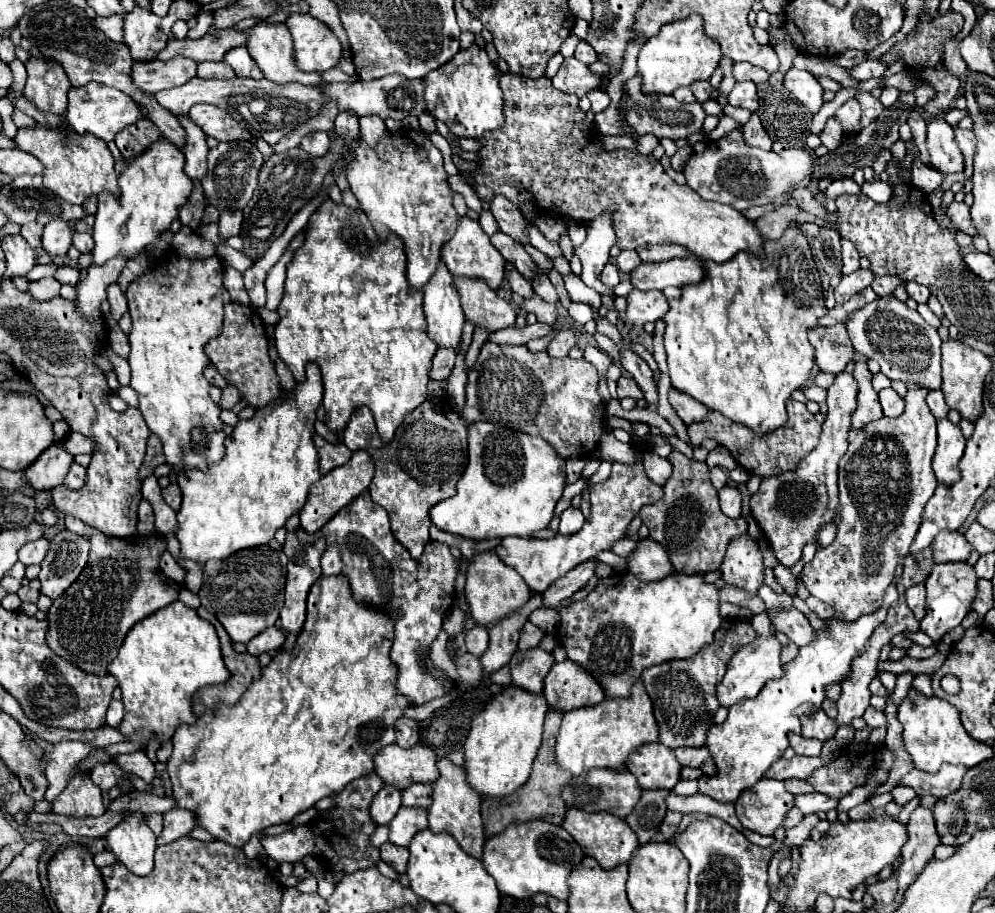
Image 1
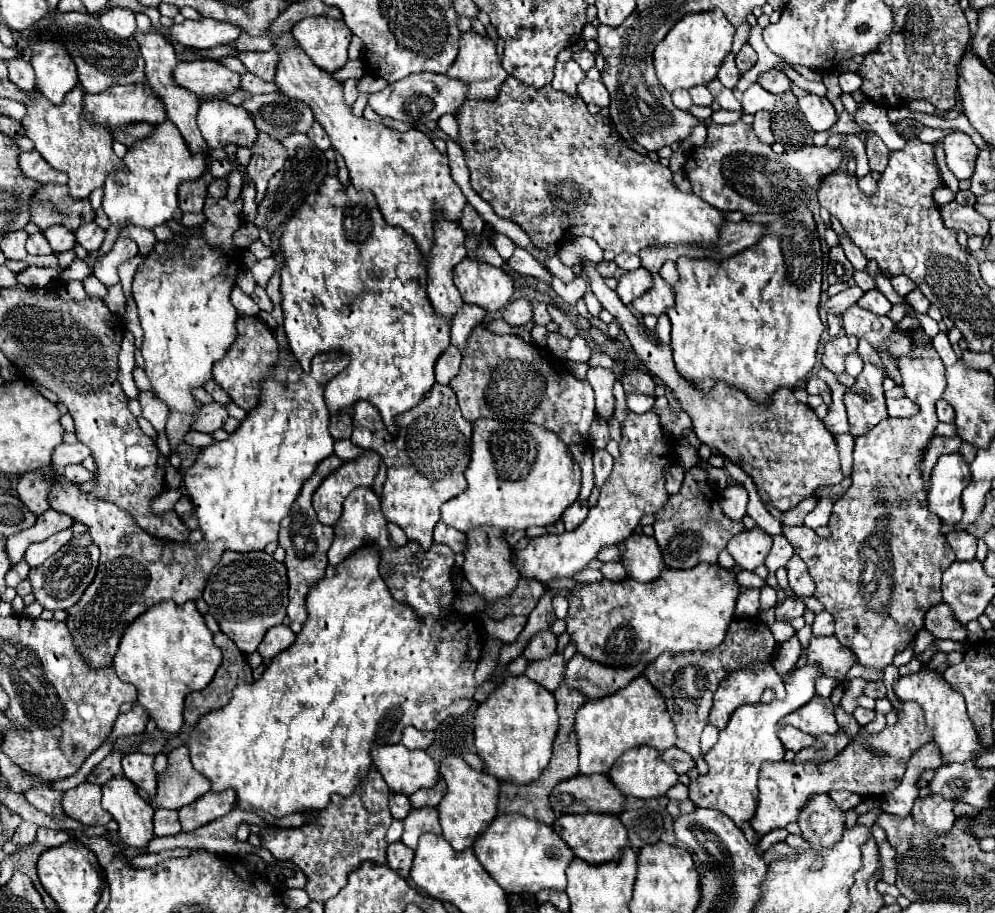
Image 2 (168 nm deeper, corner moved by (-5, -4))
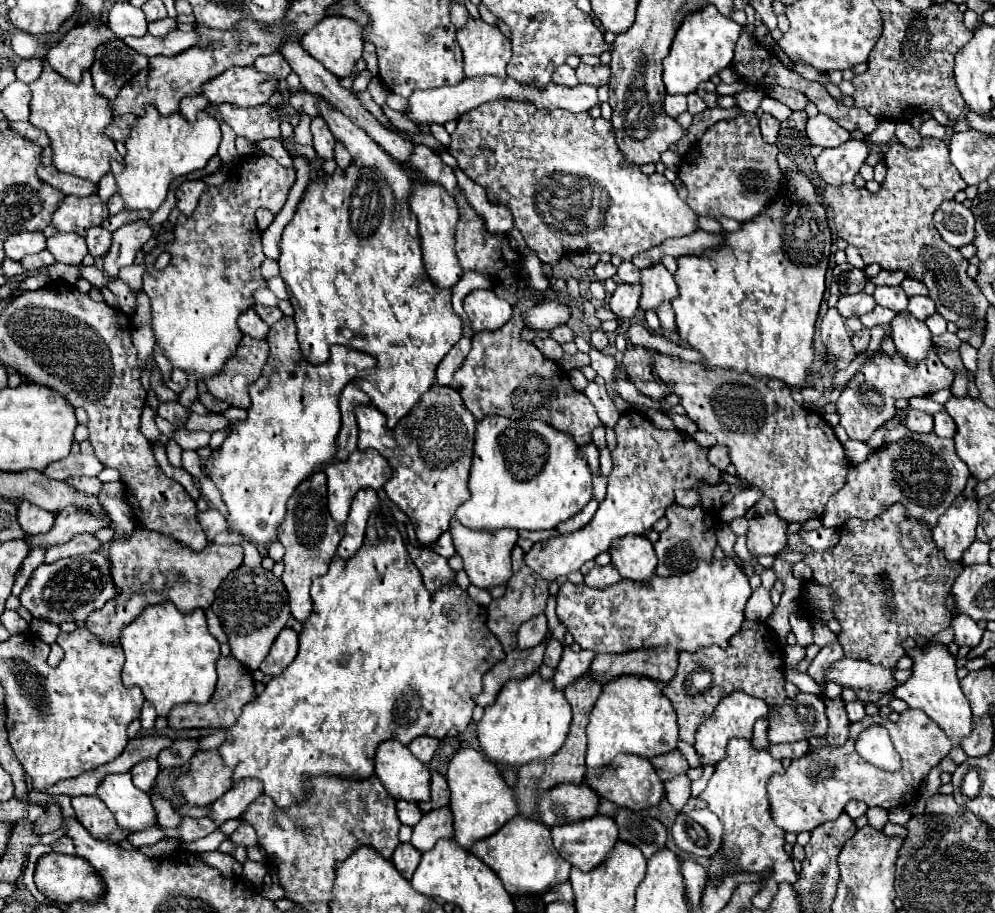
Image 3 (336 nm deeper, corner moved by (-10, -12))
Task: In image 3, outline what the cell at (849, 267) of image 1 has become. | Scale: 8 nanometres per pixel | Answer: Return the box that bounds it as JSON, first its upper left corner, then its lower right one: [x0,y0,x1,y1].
[874,285,908,313]

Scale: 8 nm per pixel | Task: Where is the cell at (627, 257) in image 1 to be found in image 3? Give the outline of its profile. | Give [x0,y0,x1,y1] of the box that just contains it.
[618,261,641,285]

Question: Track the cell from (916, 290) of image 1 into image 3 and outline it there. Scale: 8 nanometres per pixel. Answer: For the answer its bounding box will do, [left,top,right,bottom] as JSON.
[908,297,936,321]

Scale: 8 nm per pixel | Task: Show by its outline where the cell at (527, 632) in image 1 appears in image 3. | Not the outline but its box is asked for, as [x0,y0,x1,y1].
[544,637,564,667]

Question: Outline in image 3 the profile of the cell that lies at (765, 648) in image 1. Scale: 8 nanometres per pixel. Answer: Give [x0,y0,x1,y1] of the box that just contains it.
[694,691,768,767]

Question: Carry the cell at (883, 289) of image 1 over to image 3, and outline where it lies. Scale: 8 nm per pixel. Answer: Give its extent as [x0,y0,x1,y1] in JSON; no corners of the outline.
[902,277,928,297]

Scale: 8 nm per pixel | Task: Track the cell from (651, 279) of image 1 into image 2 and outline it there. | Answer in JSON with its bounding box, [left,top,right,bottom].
[615,267,653,307]

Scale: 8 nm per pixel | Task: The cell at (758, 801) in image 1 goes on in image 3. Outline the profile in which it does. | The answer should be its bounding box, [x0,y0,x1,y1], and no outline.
[768,709,952,833]

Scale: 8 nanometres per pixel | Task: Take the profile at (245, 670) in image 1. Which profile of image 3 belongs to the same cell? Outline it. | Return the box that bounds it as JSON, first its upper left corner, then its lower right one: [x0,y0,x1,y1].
[168,657,256,729]

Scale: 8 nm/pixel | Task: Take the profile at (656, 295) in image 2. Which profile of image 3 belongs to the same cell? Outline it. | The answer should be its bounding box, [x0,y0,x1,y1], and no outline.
[640,263,678,309]

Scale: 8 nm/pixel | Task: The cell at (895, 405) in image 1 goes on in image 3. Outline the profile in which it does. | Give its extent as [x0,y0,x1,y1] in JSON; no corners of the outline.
[906,411,934,433]

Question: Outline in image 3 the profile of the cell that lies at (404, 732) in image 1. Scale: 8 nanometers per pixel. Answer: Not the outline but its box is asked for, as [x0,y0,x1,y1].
[408,737,438,763]

